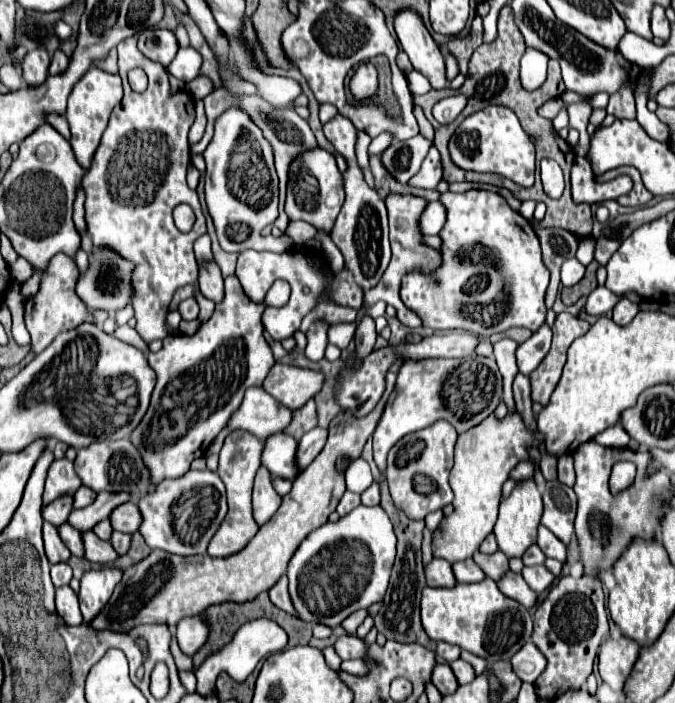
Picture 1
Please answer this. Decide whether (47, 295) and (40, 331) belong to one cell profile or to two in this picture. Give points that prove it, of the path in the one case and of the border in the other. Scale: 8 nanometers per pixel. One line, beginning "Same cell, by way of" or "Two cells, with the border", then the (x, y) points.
Same cell, by way of (40, 328)

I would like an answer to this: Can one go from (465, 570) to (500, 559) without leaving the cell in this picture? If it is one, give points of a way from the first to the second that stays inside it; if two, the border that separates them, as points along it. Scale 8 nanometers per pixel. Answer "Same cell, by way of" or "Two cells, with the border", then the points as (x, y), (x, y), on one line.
Two cells, with the border (472, 558), (473, 561), (475, 561), (475, 563), (477, 563), (477, 565), (479, 565), (479, 567), (482, 569), (482, 572), (485, 573), (486, 578)

